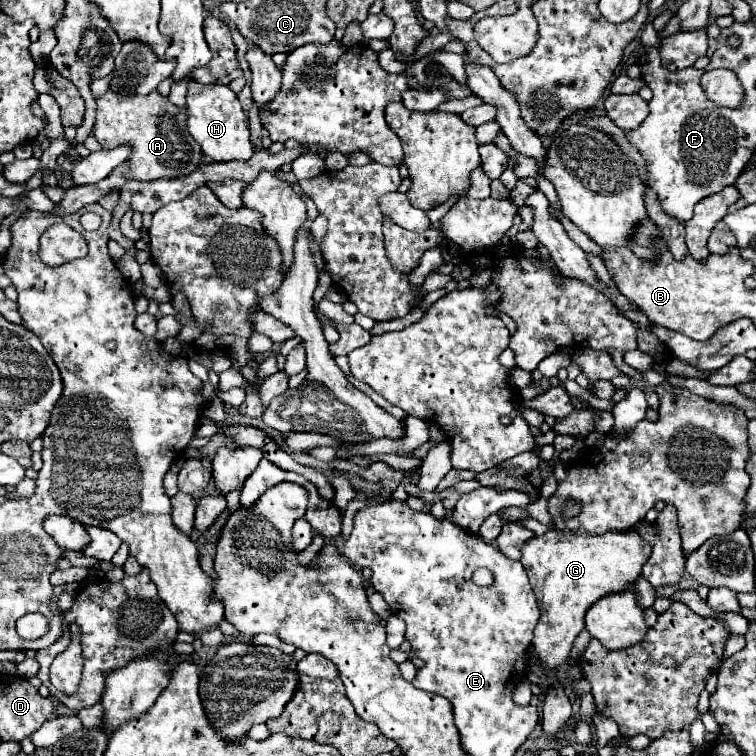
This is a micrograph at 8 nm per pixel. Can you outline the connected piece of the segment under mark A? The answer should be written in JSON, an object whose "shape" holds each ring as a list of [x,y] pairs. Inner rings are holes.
{"shape":[[[108,90],[100,98],[96,98],[96,122],[94,122],[94,138],[104,148],[114,148],[118,144],[130,144],[132,156],[130,162],[130,178],[134,180],[154,180],[164,176],[182,176],[184,172],[192,172],[202,162],[202,150],[190,138],[186,130],[186,108],[178,108],[168,102],[158,90],[148,96],[134,94],[118,94]]]}

